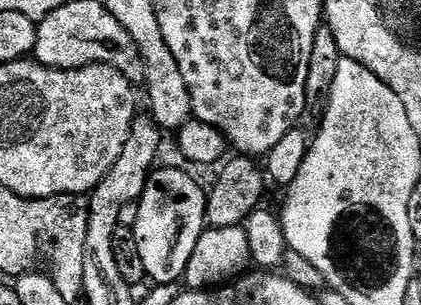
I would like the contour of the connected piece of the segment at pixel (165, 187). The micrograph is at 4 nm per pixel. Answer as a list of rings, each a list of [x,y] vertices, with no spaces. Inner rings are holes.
[[[153,168],[146,187],[138,202],[138,219],[135,223],[136,242],[142,255],[142,264],[146,267],[146,278],[156,285],[175,285],[183,278],[186,263],[198,247],[198,239],[206,228],[206,207],[208,199],[205,186],[200,186],[188,173],[180,169]]]

